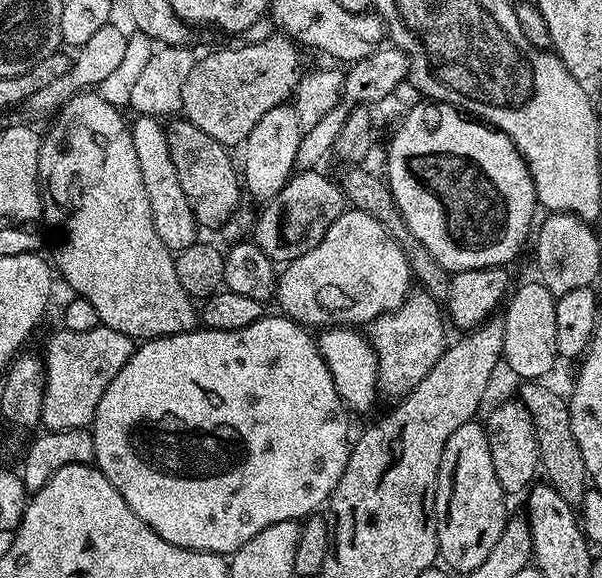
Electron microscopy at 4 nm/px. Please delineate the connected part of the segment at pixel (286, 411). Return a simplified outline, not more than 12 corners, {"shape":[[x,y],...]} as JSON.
{"shape":[[316,338],[146,339],[91,424],[163,541],[324,508],[351,450]]}

